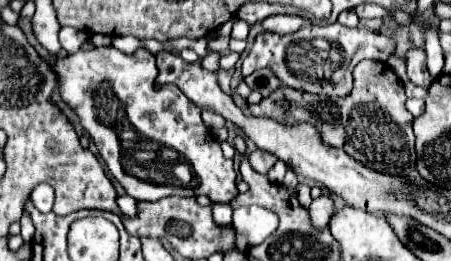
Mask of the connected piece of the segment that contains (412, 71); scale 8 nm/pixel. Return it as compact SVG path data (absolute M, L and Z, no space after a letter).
M411 48L405 56L405 64L407 64L407 76L413 84L417 86L423 86L423 88L429 88L433 78L431 74L427 72L427 66L425 66L425 50L421 48Z

